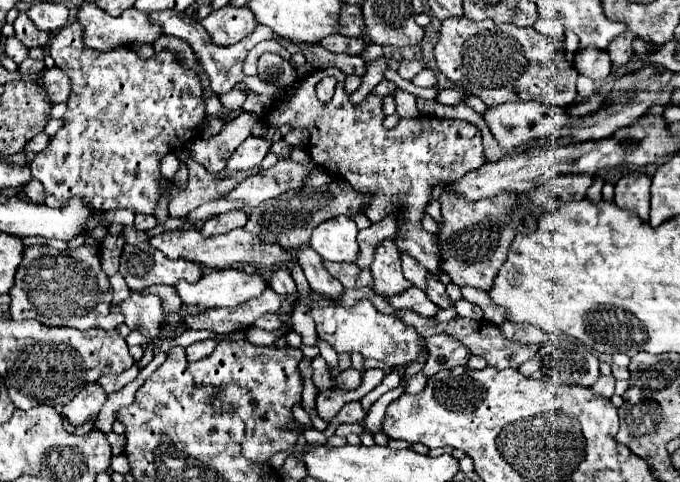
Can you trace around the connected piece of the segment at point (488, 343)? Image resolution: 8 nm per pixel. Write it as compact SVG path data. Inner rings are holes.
M372 288L354 290L354 300L360 300L360 298L370 300L378 312L382 312L382 314L394 314L394 316L398 316L404 324L414 326L416 332L418 332L422 338L430 338L430 336L434 336L434 334L448 334L448 336L454 336L454 338L460 340L472 354L486 358L486 362L488 362L490 366L498 368L498 370L518 368L522 362L530 360L530 358L538 352L538 348L540 348L538 344L522 344L522 342L514 342L514 340L504 338L502 332L500 332L500 328L494 326L494 324L490 324L488 320L470 320L470 318L460 318L460 316L456 316L456 318L452 318L450 322L438 322L436 318L426 318L426 316L420 316L420 314L412 312L412 310L398 310L398 308L390 306L388 300L384 300L382 296L378 296Z

